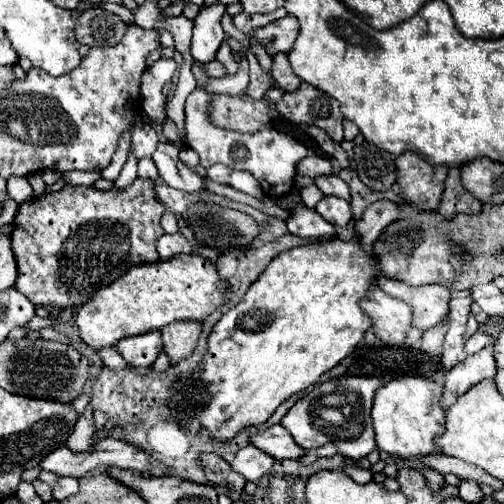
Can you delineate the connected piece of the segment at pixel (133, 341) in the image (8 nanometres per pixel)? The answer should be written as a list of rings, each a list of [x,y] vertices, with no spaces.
[[[145,332],[145,336],[129,336],[121,340],[115,348],[129,366],[149,368],[163,348],[161,332]]]

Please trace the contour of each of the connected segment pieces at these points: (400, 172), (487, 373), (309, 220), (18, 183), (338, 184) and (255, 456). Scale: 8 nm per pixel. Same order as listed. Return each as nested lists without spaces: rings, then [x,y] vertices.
[[[405,152],[395,160],[397,184],[405,200],[417,206],[421,212],[435,212],[441,204],[441,194],[445,190],[447,166],[431,166],[419,154]]]
[[[487,346],[481,352],[467,356],[463,362],[459,362],[457,366],[453,366],[447,372],[441,406],[449,408],[469,388],[473,388],[481,380],[493,378],[493,376],[495,376],[495,358],[493,358],[491,346]]]
[[[303,204],[293,208],[293,216],[287,220],[287,228],[291,234],[301,238],[311,238],[311,240],[335,238],[335,226]]]
[[[9,178],[7,180],[7,194],[15,200],[15,202],[27,202],[33,196],[33,190],[29,186],[29,182],[25,178]]]
[[[331,174],[331,176],[319,176],[319,178],[315,178],[315,184],[317,184],[319,190],[323,190],[323,192],[329,194],[329,196],[339,196],[339,198],[345,198],[347,202],[351,200],[349,186],[347,186],[337,174]]]
[[[249,444],[245,448],[241,448],[235,456],[235,460],[231,462],[233,470],[239,472],[241,476],[245,476],[251,482],[257,482],[263,474],[269,472],[269,468],[273,466],[273,456],[265,454],[263,450],[259,450],[257,446]]]

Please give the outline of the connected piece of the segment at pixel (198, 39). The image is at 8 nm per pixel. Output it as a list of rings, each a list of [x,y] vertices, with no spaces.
[[[223,4],[215,6],[203,6],[199,16],[195,18],[193,28],[193,40],[191,40],[191,54],[195,62],[209,64],[215,60],[217,48],[223,42],[223,28],[221,28],[221,16],[225,14]]]

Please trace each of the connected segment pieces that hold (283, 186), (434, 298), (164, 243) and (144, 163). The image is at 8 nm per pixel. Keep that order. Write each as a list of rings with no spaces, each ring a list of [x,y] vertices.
[[[195,88],[185,102],[187,146],[191,146],[199,154],[201,158],[199,164],[203,168],[209,168],[213,164],[225,164],[235,170],[247,170],[259,180],[263,192],[269,198],[285,196],[293,188],[293,180],[297,176],[297,164],[309,155],[309,148],[304,143],[297,142],[293,136],[279,132],[271,126],[261,128],[255,134],[241,134],[211,124],[207,114],[211,98],[211,94],[202,91],[201,88]]]
[[[379,276],[377,286],[385,294],[395,296],[411,306],[411,310],[413,310],[411,324],[421,330],[429,330],[429,328],[437,326],[445,318],[445,314],[449,312],[451,294],[449,294],[449,288],[445,288],[445,286],[413,288],[401,280],[387,278],[387,276]]]
[[[163,234],[161,240],[157,240],[157,252],[161,260],[169,260],[175,254],[191,254],[191,244],[183,234]]]
[[[151,158],[139,160],[139,176],[141,176],[141,178],[151,178],[151,180],[159,180],[157,168],[155,168],[155,164],[153,164],[153,160],[151,160]]]

